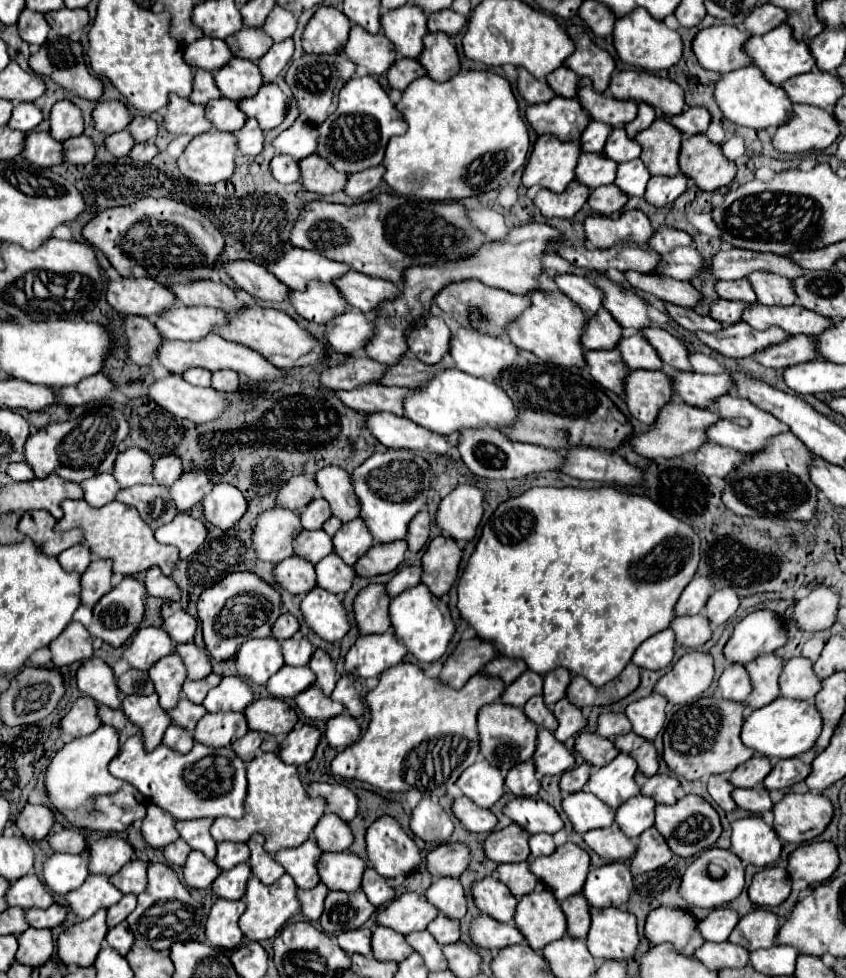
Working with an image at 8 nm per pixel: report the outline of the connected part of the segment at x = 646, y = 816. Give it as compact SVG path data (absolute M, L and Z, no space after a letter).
M633 796L619 806L615 822L629 838L637 838L643 830L655 824L655 800L649 796Z

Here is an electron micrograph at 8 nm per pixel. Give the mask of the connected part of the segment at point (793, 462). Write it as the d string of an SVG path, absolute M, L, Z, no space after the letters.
M791 432L773 436L763 450L745 454L735 474L725 476L723 504L741 516L811 520L817 502L817 488L809 480L811 458L813 454Z

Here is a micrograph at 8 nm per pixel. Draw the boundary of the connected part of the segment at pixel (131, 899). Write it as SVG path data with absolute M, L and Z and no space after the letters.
M125 894L115 906L109 908L109 912L107 912L107 926L113 928L119 922L123 922L133 912L135 904L137 904L137 896L135 894Z

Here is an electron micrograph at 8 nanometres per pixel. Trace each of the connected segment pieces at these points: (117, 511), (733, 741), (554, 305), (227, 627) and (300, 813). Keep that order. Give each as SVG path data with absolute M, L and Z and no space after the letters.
M65 500L61 502L61 508L65 514L57 522L57 530L71 530L77 526L83 528L85 532L83 544L87 544L95 556L111 558L113 572L135 576L139 572L149 570L151 566L159 566L165 576L171 576L179 564L179 550L173 546L159 544L155 540L153 530L141 520L139 512L127 504L115 500L103 508L93 508L85 500Z
M701 698L693 704L681 706L663 732L663 760L669 770L687 780L701 780L713 774L733 772L739 764L749 760L755 752L741 742L743 710L747 704L723 700L723 698Z
M533 290L527 294L531 306L507 326L507 336L519 350L529 350L543 362L557 366L585 366L579 336L585 326L583 312L561 292Z
M235 572L199 596L197 612L209 654L215 660L229 660L245 640L271 636L271 628L281 614L281 594L253 572Z
M261 752L257 758L253 758L247 766L247 780L249 780L249 794L247 794L247 812L241 820L233 818L215 818L211 826L211 834L217 842L231 840L231 842L247 842L251 834L261 832L267 836L265 850L269 854L279 852L281 848L297 848L301 846L325 814L325 800L323 798L311 798L297 774L295 766L285 764L277 754L273 752Z

